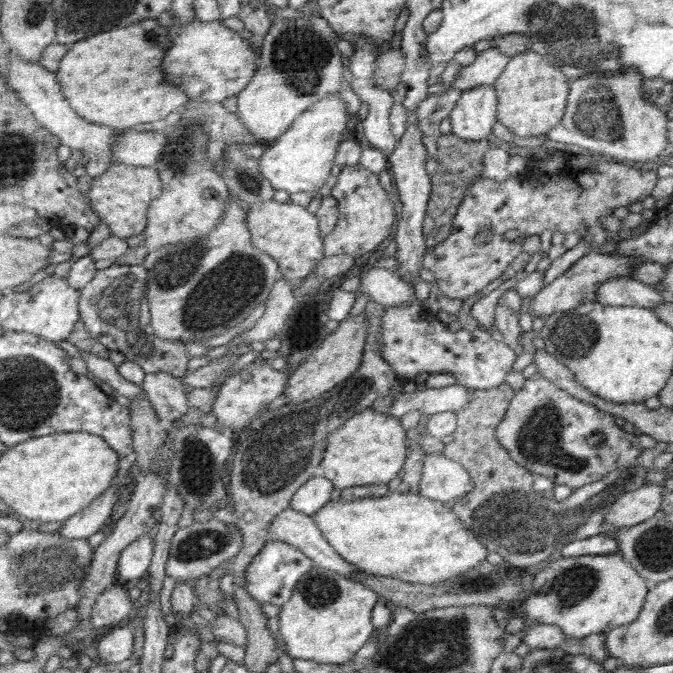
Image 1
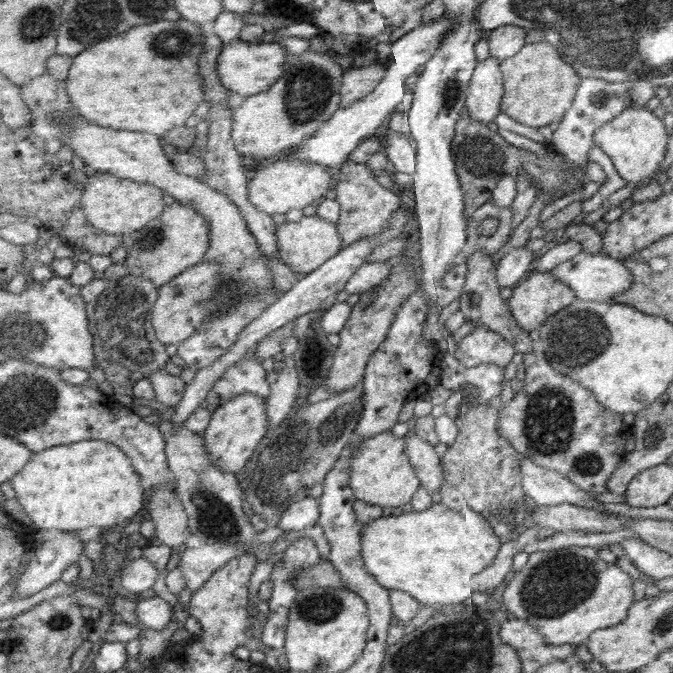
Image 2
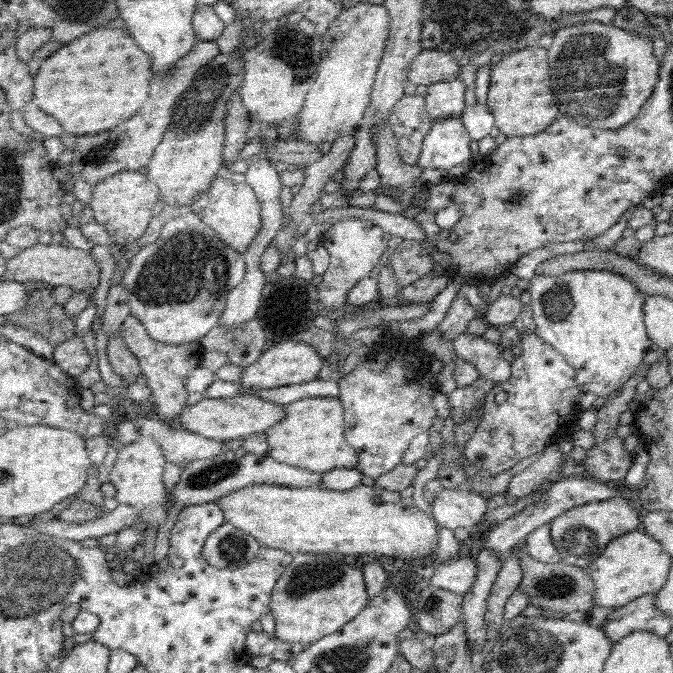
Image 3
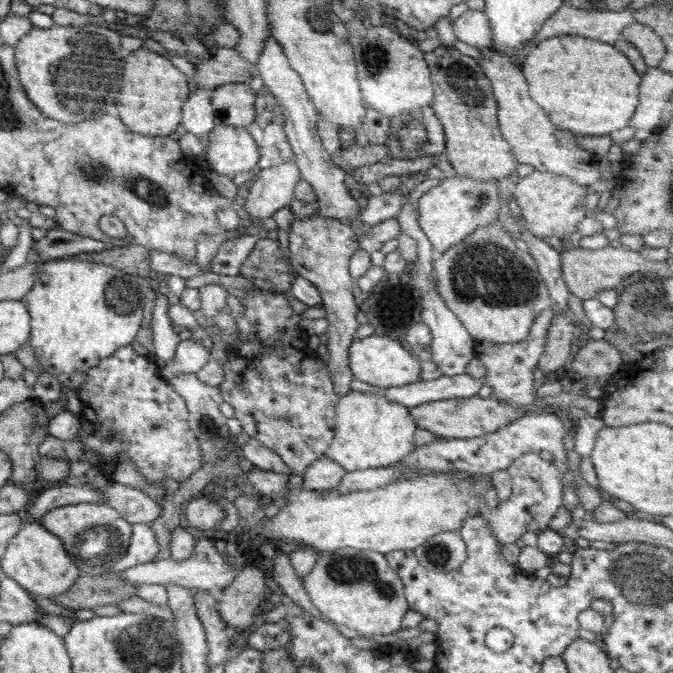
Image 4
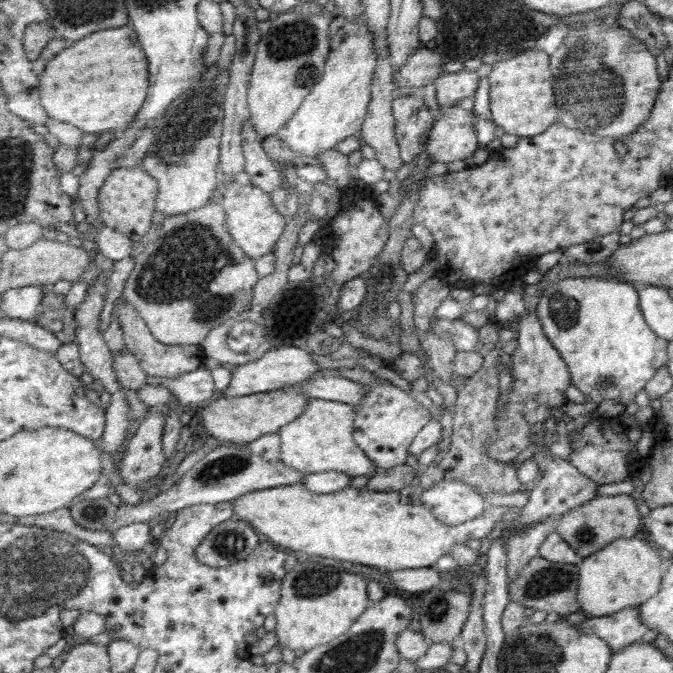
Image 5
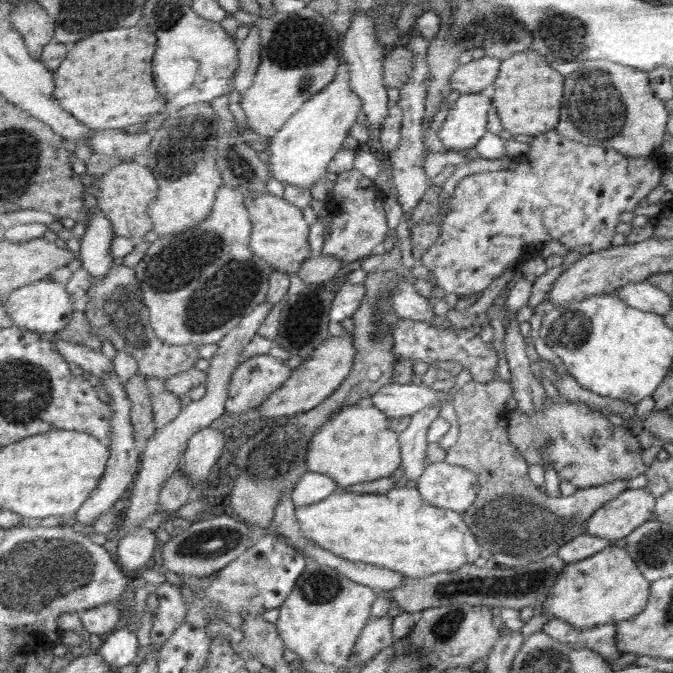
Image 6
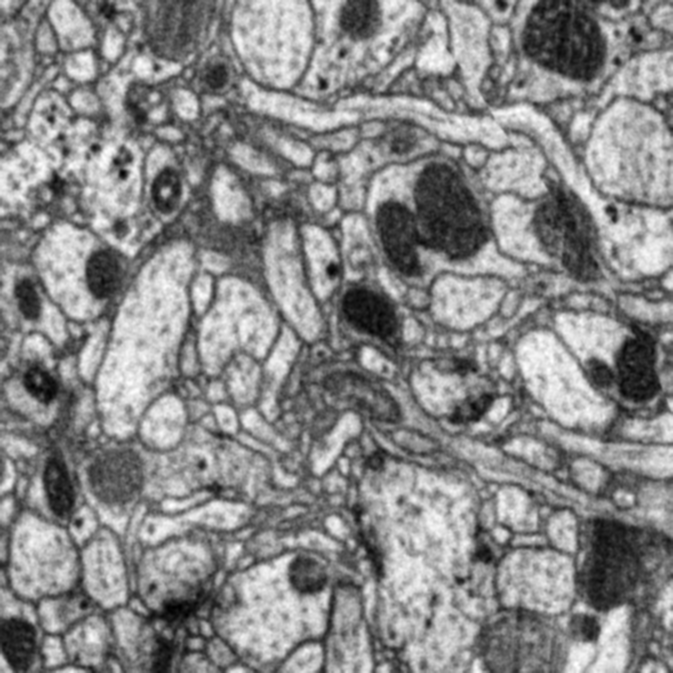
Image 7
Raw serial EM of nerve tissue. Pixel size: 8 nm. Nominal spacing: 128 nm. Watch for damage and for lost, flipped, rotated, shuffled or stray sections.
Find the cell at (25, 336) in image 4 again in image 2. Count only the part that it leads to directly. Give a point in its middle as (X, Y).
(592, 277)

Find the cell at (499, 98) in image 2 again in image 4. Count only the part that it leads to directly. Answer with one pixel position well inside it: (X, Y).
(230, 151)

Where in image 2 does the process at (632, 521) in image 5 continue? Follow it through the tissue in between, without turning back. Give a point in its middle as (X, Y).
(651, 488)

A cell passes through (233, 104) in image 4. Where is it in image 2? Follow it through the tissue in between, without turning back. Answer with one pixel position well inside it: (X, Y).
(508, 41)

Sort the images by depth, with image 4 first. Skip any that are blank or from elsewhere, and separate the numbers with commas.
4, 3, 5, 7, 6, 1, 2

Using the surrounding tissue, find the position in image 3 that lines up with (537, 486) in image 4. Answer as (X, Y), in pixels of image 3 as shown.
(135, 486)

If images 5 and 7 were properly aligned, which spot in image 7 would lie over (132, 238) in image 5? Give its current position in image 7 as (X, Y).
(482, 166)

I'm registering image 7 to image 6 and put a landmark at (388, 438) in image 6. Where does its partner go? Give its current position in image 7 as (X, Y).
(231, 373)

